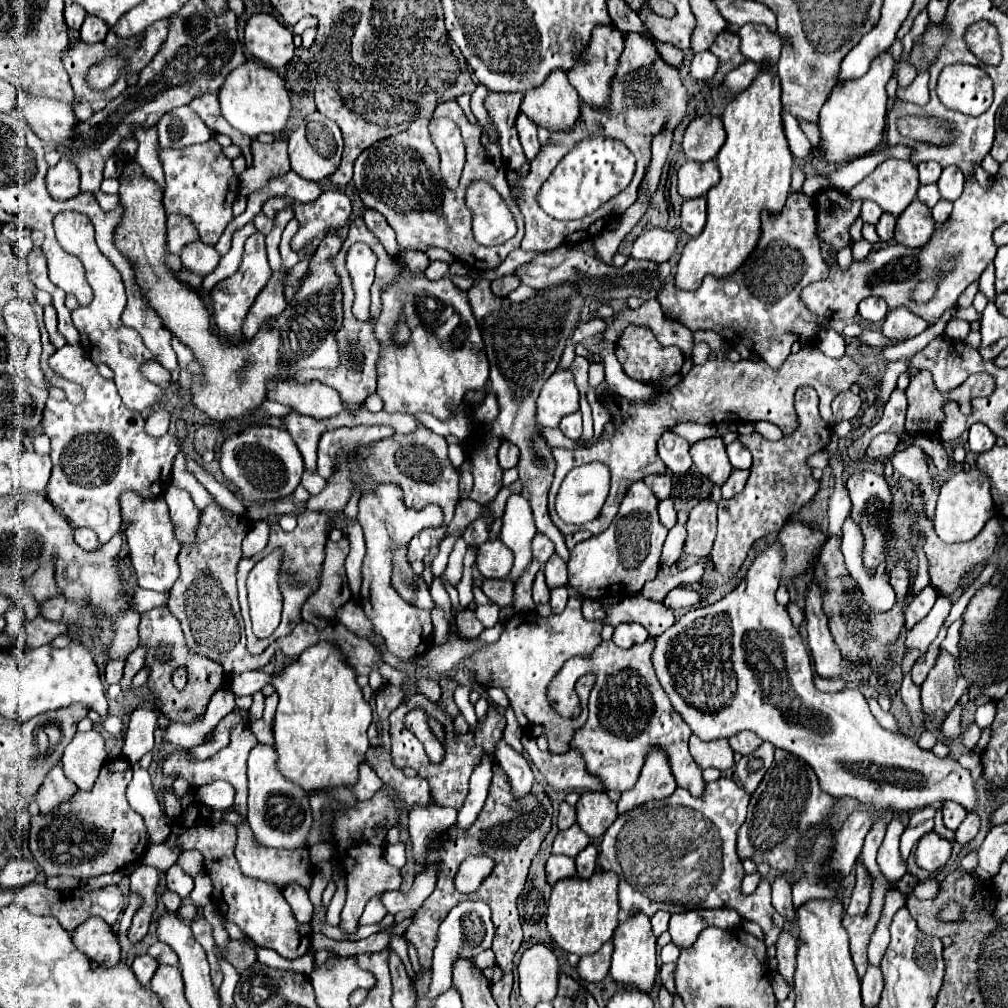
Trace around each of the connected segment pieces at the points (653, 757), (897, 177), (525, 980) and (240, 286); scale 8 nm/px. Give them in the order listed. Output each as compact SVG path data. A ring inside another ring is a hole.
M653 750L645 760L635 788L621 794L621 800L617 802L617 814L625 814L651 800L667 798L675 792L675 788L677 784L673 780L673 774L669 772L669 760L665 760L665 754L661 750Z
M889 158L853 186L847 196L849 200L875 200L883 212L899 216L915 200L917 188L917 168L909 160Z
M535 944L527 948L517 970L521 996L529 1006L535 1006L537 1002L551 1002L555 998L559 964L547 946Z
M263 234L261 240L247 240L245 242L245 252L243 252L243 260L237 268L237 272L225 280L221 280L213 290L211 290L211 300L213 300L213 316L215 316L215 324L219 328L221 334L229 336L231 340L239 340L243 342L243 334L241 334L241 324L243 318L247 314L247 310L251 308L251 304L255 302L257 294L267 286L269 278L271 278L271 266L267 262L267 254L265 254L265 242L263 242Z

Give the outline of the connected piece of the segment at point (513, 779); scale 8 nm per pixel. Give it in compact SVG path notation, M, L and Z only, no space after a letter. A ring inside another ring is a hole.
M499 740L495 746L495 758L497 758L499 766L507 772L513 794L517 798L529 794L531 786L533 786L533 772L529 768L525 756L515 752L505 740Z

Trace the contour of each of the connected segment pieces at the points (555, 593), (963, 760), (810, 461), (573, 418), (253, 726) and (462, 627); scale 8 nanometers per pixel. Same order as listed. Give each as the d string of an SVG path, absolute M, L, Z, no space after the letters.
M559 586L559 588L551 590L551 600L549 600L549 604L551 604L551 608L553 608L555 614L561 614L561 612L565 610L567 598L569 598L569 592L567 592L565 586Z
M969 752L969 754L965 754L965 756L961 756L961 758L959 758L959 764L971 772L971 776L973 776L973 780L975 780L975 782L979 782L979 780L981 780L983 768L981 768L979 754L975 754L975 752Z
M821 450L821 452L813 454L813 456L809 456L807 458L807 466L809 468L821 468L821 470L825 470L829 466L829 452Z
M573 412L573 414L567 414L561 424L559 424L559 430L571 438L571 440L579 440L581 438L581 412Z
M251 720L249 727L259 743L266 745L274 744L272 727L267 725L263 720Z
M463 610L457 614L457 630L461 632L461 636L465 638L475 638L479 636L479 632L483 632L483 624L473 616L471 610Z

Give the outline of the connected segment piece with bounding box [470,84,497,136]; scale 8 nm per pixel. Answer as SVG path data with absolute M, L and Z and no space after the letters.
M482 84L477 85L475 91L471 95L470 106L479 123L491 134L491 136L496 136L496 128L494 127L484 106L487 94L488 89L485 86Z

